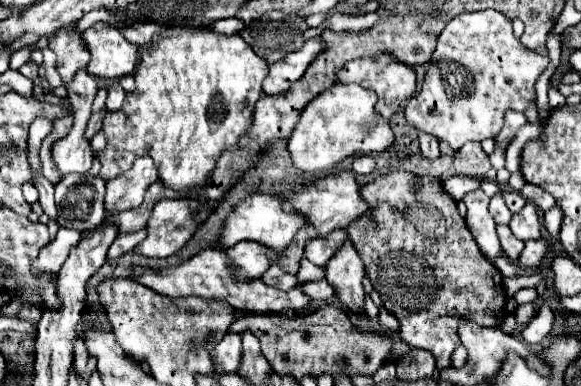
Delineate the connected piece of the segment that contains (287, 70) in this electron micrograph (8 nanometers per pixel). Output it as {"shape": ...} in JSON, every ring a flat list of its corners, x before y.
{"shape":[[320,38,306,40,304,46,296,52,290,52,284,60,270,64,270,72,264,80,264,92,266,94,276,94,276,92,286,92,296,80,302,78,310,62,326,48,326,44]]}

